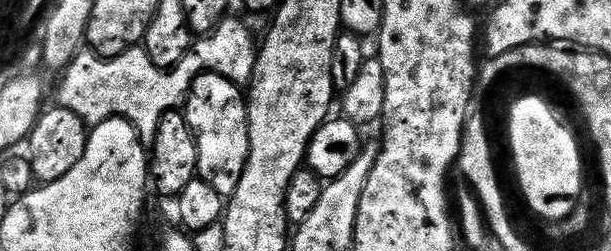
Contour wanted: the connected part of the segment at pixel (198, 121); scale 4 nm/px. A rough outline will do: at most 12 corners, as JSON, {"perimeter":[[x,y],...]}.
{"perimeter":[[199,73],[183,105],[197,172],[233,196],[249,158],[242,86]]}

